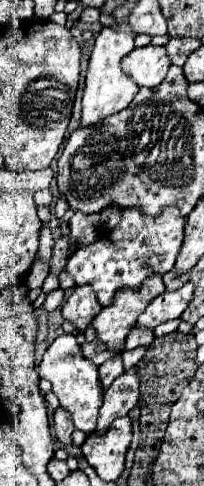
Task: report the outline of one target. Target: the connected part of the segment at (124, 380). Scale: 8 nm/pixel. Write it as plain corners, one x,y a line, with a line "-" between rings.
136,367
130,371
124,371
104,393
104,405
100,407
98,417
98,429
96,433
104,435
110,427
110,423
116,417
128,415
132,409
136,409
140,399
140,379
136,373

